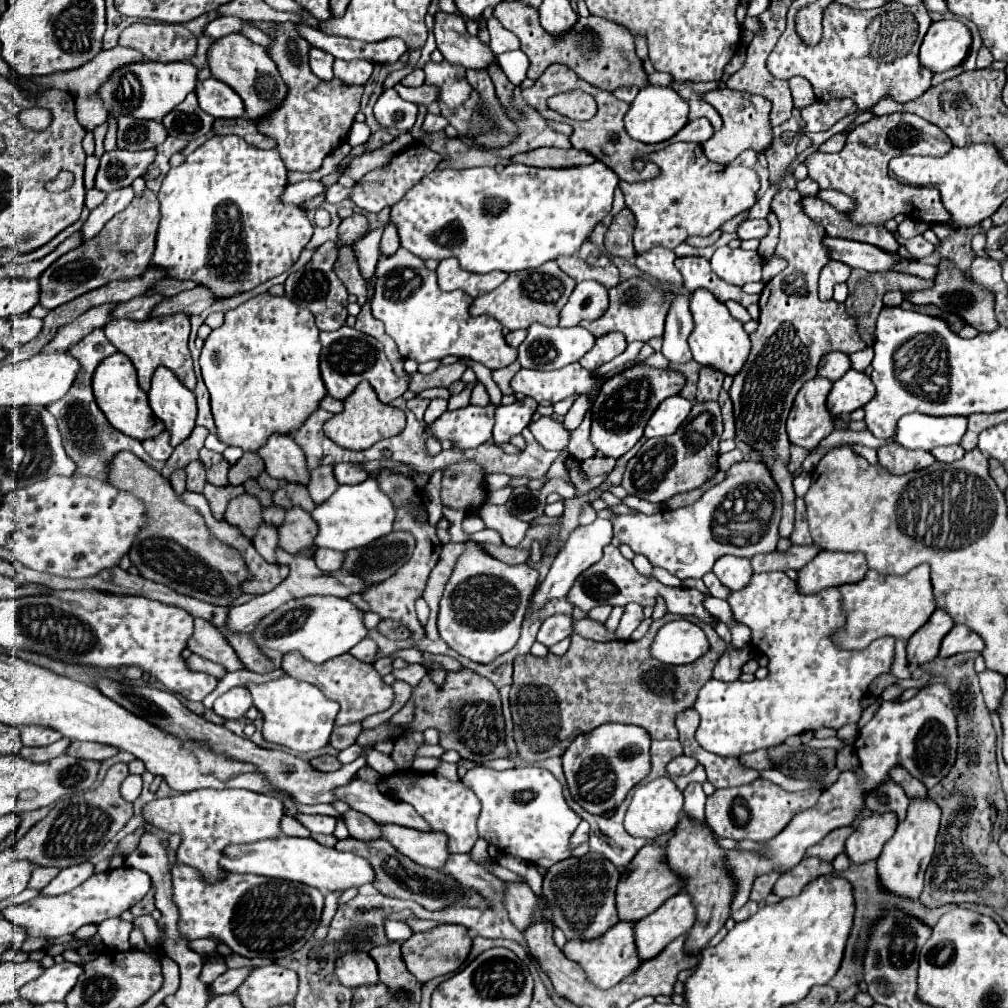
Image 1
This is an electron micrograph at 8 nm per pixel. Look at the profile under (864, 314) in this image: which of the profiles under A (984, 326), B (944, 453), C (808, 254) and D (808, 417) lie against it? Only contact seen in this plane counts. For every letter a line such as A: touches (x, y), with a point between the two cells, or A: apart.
A: touches (920, 289)
B: apart
C: touches (857, 324)
D: apart

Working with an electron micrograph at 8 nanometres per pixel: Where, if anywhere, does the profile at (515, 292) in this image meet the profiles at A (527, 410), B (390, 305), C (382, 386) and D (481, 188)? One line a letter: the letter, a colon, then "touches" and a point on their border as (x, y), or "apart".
A: apart
B: touches (483, 314)
C: apart
D: touches (532, 268)

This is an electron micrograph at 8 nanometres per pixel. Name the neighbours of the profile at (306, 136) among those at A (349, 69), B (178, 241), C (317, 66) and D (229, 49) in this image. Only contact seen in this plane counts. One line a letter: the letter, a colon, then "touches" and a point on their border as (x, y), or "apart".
A: touches (347, 83)
B: touches (282, 160)
C: touches (311, 69)
D: touches (282, 79)

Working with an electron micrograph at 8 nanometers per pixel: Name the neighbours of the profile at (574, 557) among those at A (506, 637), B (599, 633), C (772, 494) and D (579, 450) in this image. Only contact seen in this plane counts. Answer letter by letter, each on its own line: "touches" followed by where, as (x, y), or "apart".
A: touches (530, 597)
B: apart
C: touches (608, 521)
D: apart

